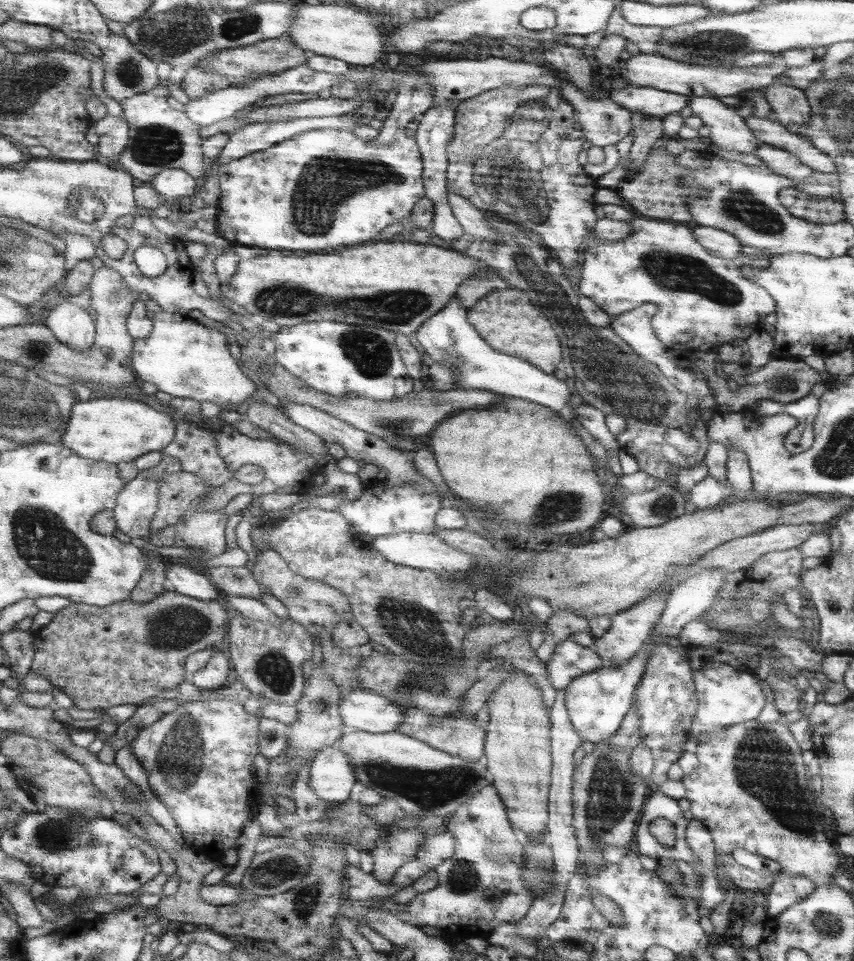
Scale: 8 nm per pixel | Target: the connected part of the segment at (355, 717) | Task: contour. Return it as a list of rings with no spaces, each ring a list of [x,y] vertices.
[[[365,689],[350,691],[343,696],[340,713],[347,730],[373,734],[397,732],[406,720],[403,707],[379,693]]]

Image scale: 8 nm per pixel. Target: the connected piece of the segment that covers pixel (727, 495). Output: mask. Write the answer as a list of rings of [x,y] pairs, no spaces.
[[[706,476],[686,492],[686,497],[695,508],[702,509],[716,505],[720,501],[725,502],[732,499],[733,491],[733,487],[725,480],[717,482],[717,480],[711,480],[709,476]]]

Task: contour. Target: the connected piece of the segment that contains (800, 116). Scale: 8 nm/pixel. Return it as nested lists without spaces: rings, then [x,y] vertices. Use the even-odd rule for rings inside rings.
[[[774,81],[762,91],[776,123],[803,124],[809,118],[810,106],[802,90]]]

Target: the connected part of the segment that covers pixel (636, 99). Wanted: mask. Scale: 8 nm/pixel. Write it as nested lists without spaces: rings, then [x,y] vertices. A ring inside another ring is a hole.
[[[629,85],[618,89],[612,88],[608,94],[609,100],[630,113],[638,112],[657,118],[677,113],[686,105],[686,98],[689,97],[673,92],[663,92],[657,88]]]

